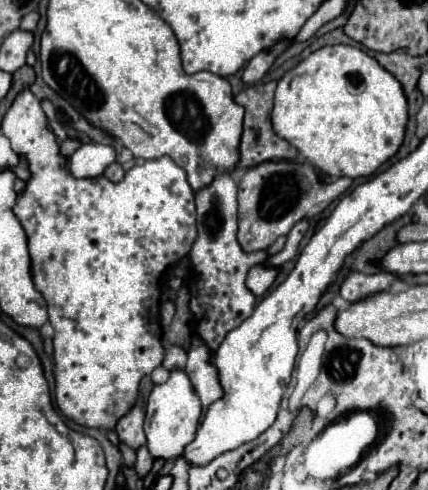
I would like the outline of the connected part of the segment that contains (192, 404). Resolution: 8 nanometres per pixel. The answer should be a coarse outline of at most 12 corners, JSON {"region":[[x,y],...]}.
{"region":[[185,370],[147,400],[153,458],[179,458],[203,406]]}

